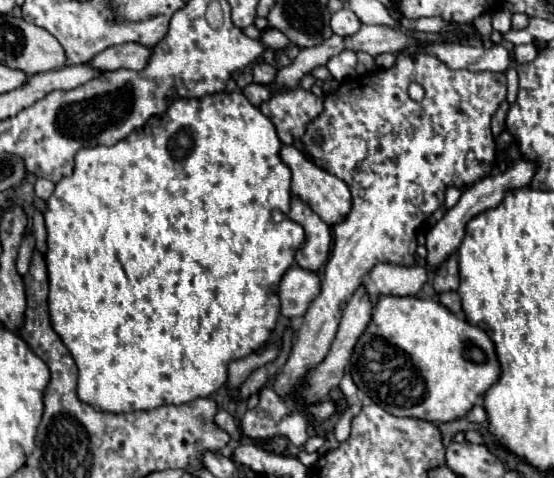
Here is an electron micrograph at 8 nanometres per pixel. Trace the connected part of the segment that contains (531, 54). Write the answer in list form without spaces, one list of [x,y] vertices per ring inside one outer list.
[[[535,44],[515,46],[515,62],[525,64],[525,62],[531,62],[535,56],[537,56],[537,48],[535,48]]]

